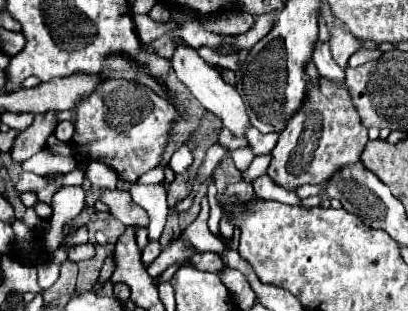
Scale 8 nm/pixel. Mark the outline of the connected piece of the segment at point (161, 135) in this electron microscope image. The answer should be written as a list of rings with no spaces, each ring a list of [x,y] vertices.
[[[106,80],[104,84],[100,84],[96,88],[96,92],[92,92],[90,98],[86,98],[78,104],[76,120],[74,120],[76,136],[72,142],[76,144],[78,154],[86,152],[88,158],[92,158],[92,160],[104,160],[118,172],[120,178],[134,182],[140,174],[158,166],[164,144],[168,142],[166,134],[168,134],[168,128],[170,128],[170,122],[174,120],[174,116],[178,116],[174,106],[168,100],[154,94],[150,88],[130,82],[130,80]]]

